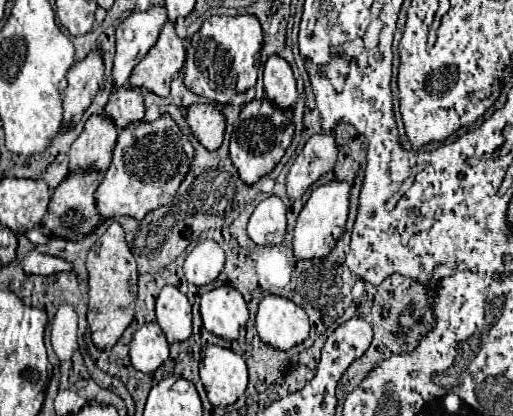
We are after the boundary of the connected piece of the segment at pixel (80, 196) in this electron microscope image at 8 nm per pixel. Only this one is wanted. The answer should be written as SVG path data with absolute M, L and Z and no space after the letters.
M70 173L52 193L50 197L50 205L48 205L48 217L44 221L44 227L50 231L50 235L54 237L62 237L62 239L76 239L80 235L88 235L92 233L98 223L102 221L100 213L96 211L94 205L94 191L98 189L100 181L102 181L102 173Z

